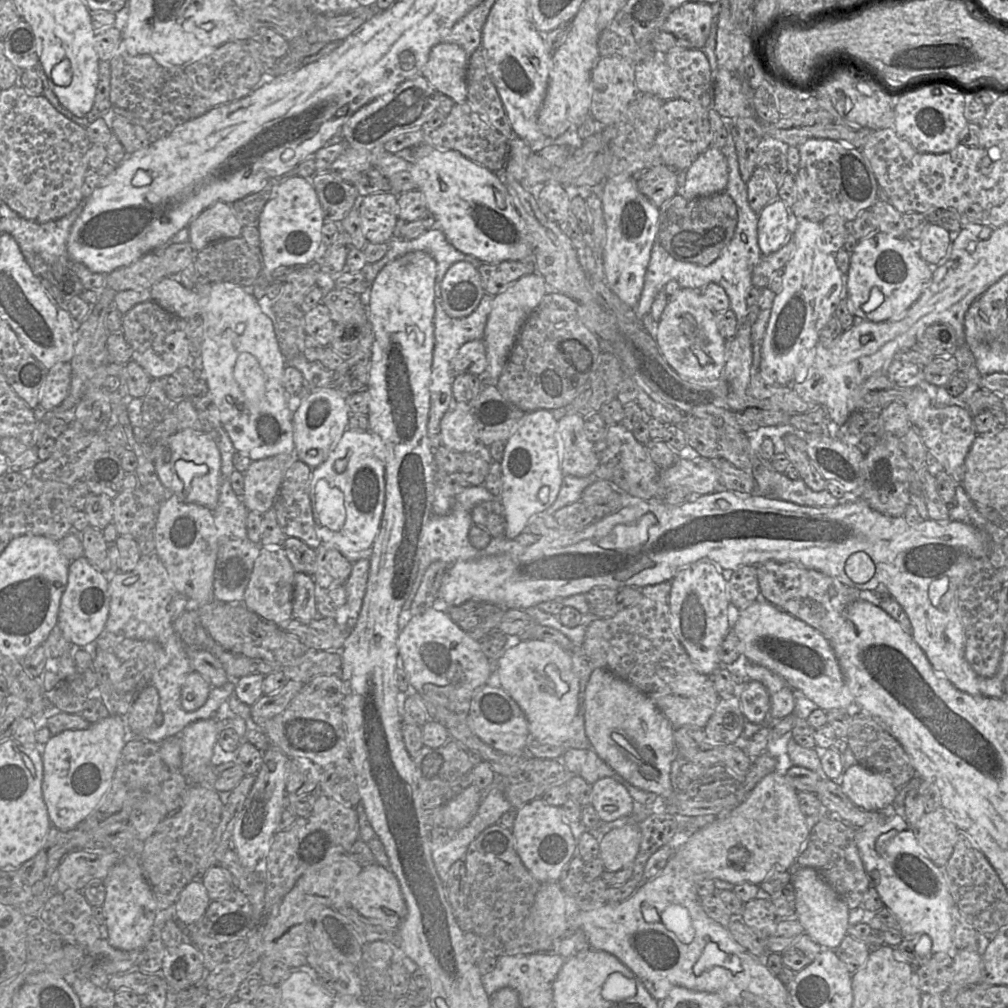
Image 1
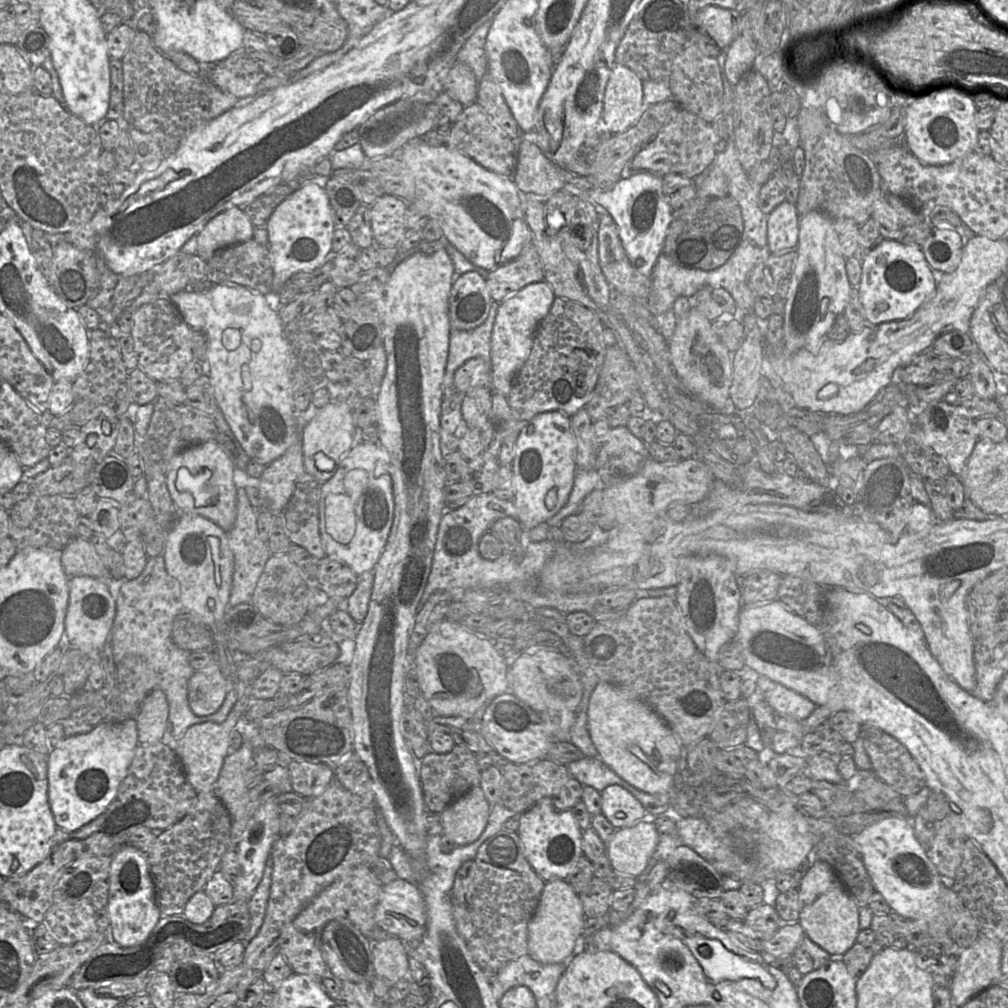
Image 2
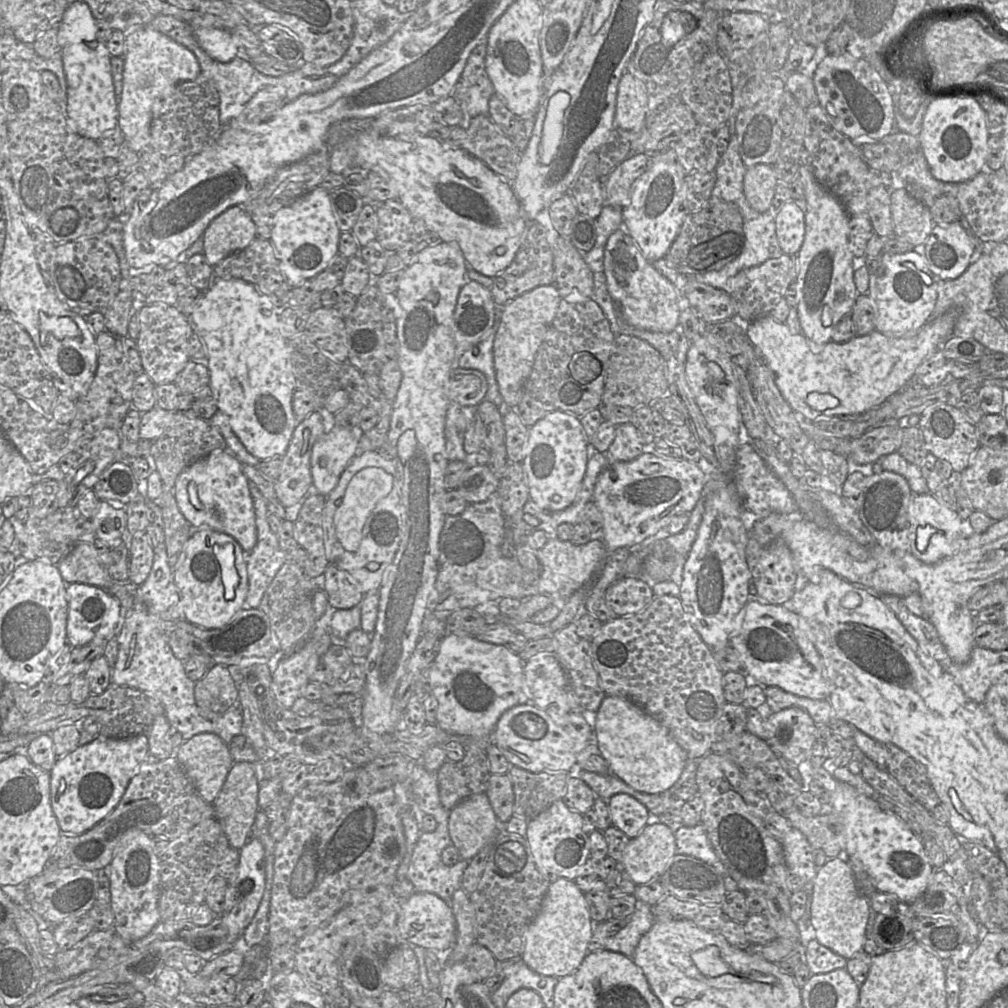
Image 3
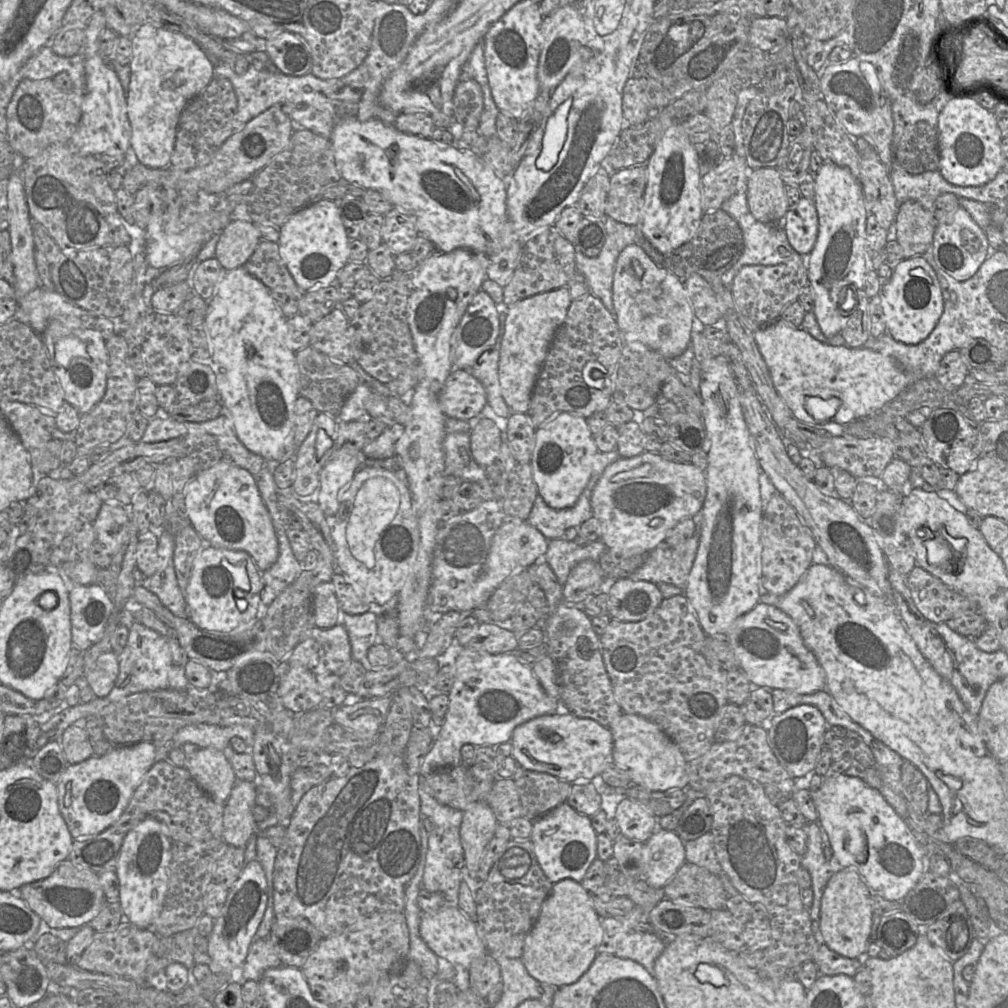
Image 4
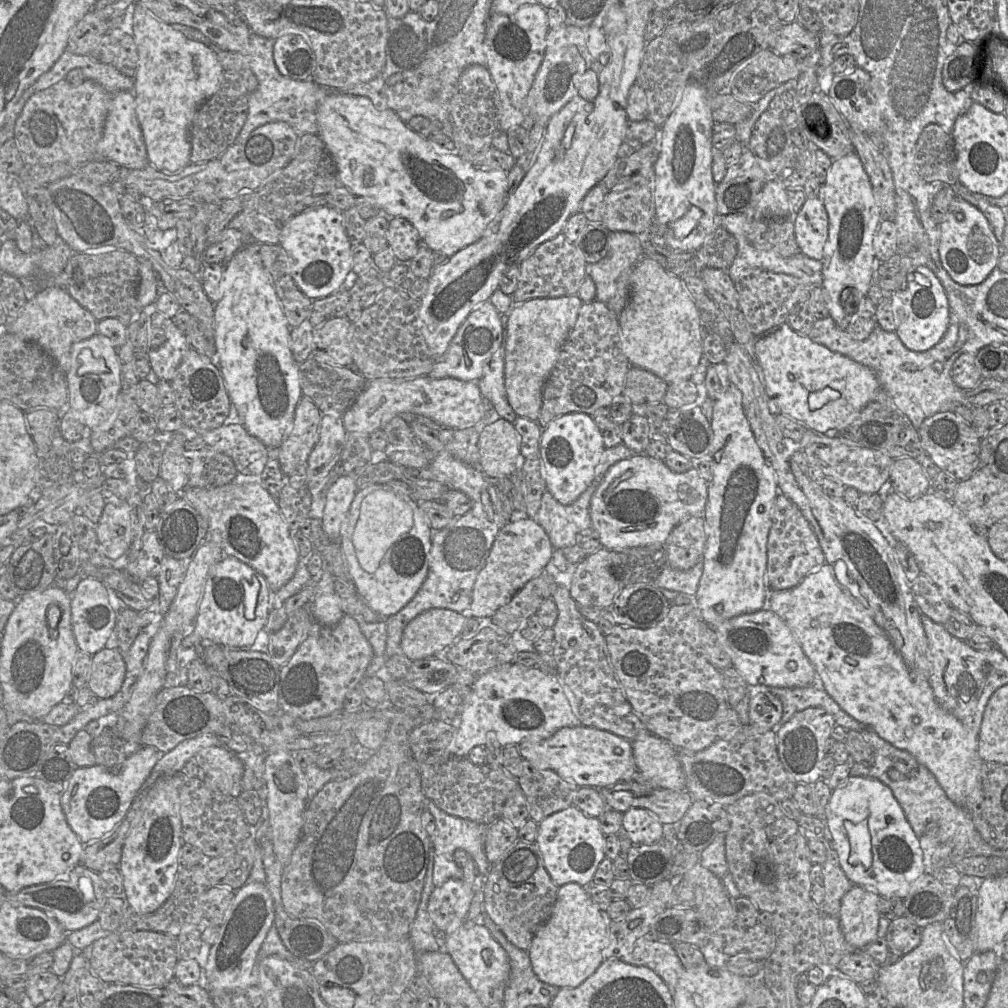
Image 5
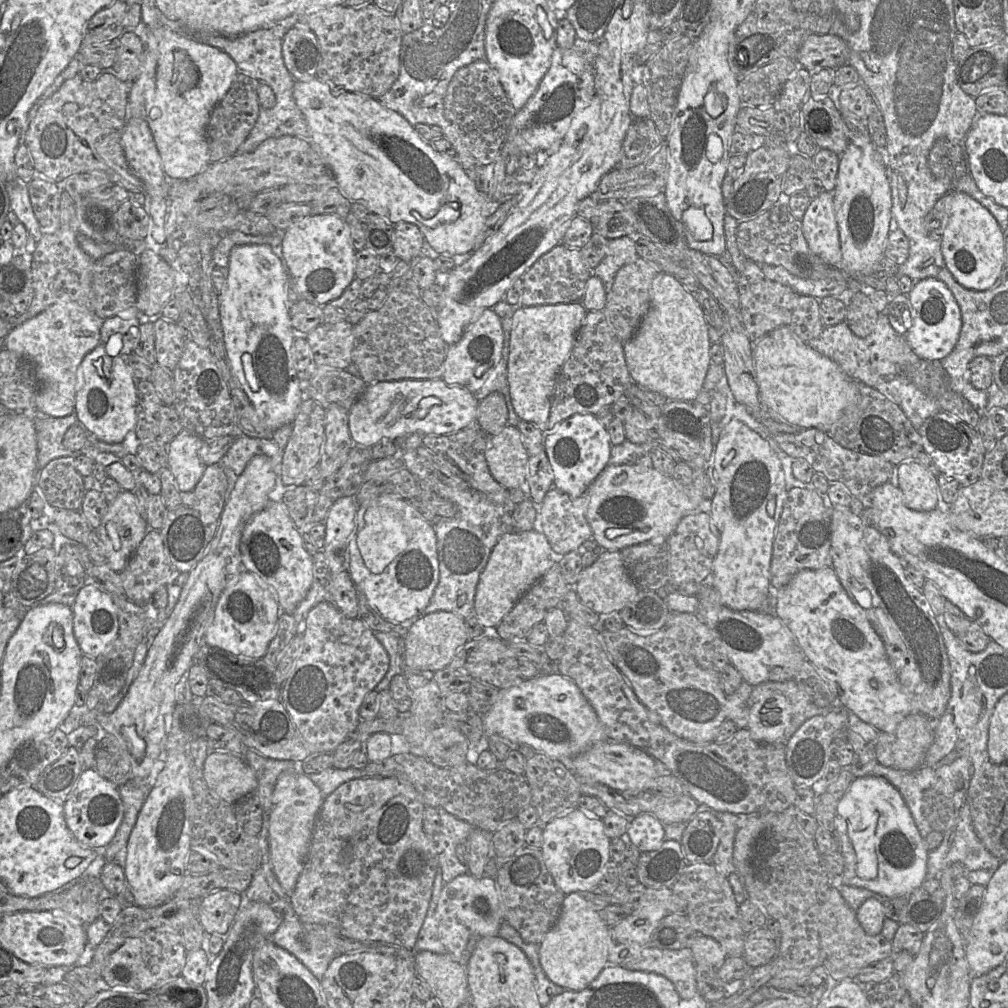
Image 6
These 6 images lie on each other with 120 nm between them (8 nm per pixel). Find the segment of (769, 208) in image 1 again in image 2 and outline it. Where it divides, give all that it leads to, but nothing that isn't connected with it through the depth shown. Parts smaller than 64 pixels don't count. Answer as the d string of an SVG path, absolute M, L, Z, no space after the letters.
M783 201L767 215L767 239L771 254L795 248L799 238L799 220L795 204Z

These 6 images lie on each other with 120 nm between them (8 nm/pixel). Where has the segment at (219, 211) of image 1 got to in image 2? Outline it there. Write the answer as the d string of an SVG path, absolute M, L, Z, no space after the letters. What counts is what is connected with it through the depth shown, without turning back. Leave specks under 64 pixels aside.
M240 207L226 209L210 219L197 236L197 252L208 261L217 251L252 239L254 226Z

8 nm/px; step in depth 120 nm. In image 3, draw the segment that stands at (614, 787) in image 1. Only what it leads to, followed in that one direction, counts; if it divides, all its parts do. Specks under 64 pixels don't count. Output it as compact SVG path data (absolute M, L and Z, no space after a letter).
M617 793L608 800L612 826L629 838L636 837L647 825L649 810L640 801L626 793Z

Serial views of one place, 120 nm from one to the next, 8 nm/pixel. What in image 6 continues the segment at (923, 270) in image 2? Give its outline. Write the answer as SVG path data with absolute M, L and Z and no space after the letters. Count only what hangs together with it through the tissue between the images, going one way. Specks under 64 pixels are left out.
M933 277L917 281L907 296L913 308L913 323L905 340L924 360L941 361L953 351L961 333L962 314L957 300L941 280Z

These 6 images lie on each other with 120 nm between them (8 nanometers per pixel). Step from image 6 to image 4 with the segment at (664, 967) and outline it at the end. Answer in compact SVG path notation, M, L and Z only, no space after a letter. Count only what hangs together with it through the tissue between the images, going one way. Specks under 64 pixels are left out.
M629 933L617 946L615 956L633 960L654 976L654 964L666 947L652 933Z

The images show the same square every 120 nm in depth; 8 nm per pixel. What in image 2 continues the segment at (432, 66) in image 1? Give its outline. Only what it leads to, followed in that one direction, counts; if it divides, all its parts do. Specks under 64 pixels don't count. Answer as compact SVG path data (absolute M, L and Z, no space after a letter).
M457 61L444 79L443 92L466 107L476 101L477 86L478 82L472 70Z

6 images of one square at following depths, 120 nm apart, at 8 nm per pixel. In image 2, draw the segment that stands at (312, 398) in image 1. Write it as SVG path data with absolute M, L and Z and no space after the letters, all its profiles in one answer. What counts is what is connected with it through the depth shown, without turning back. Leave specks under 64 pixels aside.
M329 403L317 409L314 417L302 430L305 471L321 483L328 481L334 475L342 458L352 448L354 432L352 413L346 405Z

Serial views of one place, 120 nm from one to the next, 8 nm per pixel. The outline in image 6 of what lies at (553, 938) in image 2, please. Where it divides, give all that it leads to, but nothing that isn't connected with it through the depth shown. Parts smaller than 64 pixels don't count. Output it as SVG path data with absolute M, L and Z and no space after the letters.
M579 892L565 895L555 925L539 944L539 961L545 975L566 990L585 988L609 964L608 931L602 914L589 905L585 895Z

